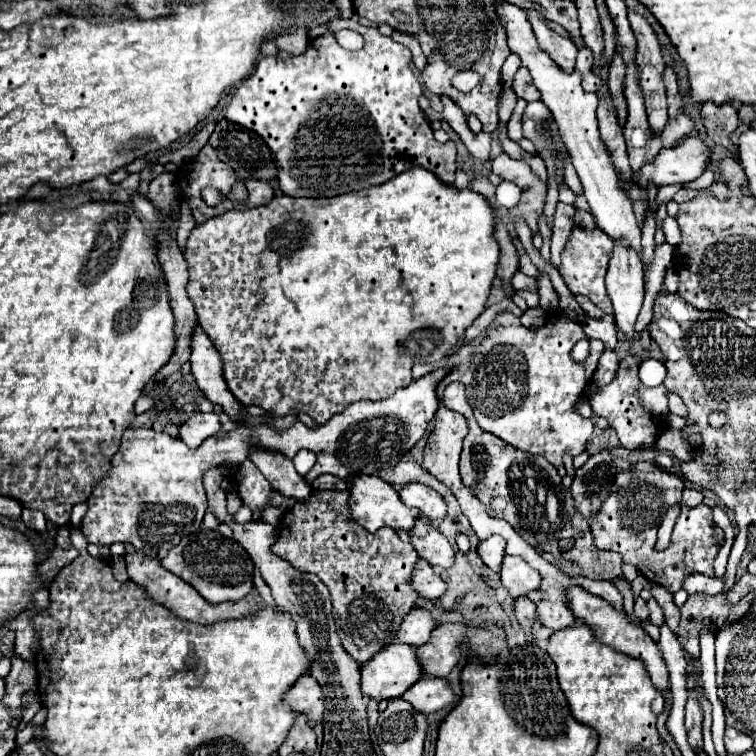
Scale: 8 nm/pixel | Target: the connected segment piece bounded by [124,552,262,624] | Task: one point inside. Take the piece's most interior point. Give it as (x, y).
(167, 589)

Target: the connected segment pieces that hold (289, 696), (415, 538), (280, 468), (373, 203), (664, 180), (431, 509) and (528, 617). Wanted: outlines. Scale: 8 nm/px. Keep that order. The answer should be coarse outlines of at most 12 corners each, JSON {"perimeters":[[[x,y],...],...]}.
{"perimeters":[[[312,674],[302,676],[284,700],[294,712],[308,714],[322,734],[324,694]],[[426,518],[410,530],[410,542],[432,566],[454,566],[450,540]],[[268,450],[250,460],[282,496],[302,502],[312,486],[292,460]],[[412,168],[192,230],[242,404],[316,424],[484,312],[496,208]],[[688,138],[660,150],[632,184],[618,174],[624,192],[632,186],[648,200],[648,184],[684,184],[696,180],[710,148]],[[406,484],[400,498],[430,522],[446,516],[444,498],[426,484]],[[528,596],[516,600],[516,618],[530,642],[534,638],[536,604]]]}

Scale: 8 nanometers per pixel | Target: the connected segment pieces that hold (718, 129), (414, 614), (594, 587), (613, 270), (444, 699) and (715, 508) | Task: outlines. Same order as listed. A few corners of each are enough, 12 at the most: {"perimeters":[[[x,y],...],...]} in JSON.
{"perimeters":[[[702,104],[708,136],[738,158],[730,134],[738,126],[732,104]],[[414,608],[398,630],[410,646],[428,642],[436,620],[430,610]],[[588,580],[580,586],[622,610],[622,594],[606,580]],[[612,250],[606,288],[616,326],[632,346],[644,300],[638,254]],[[422,676],[402,698],[418,712],[454,704],[448,680]],[[712,499],[703,503],[712,508],[713,520],[724,531],[734,531],[728,516]]]}

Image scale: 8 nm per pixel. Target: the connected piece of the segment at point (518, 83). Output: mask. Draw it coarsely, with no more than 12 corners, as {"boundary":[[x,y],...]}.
{"boundary":[[522,66],[514,76],[512,90],[526,102],[540,100],[528,70]]}

